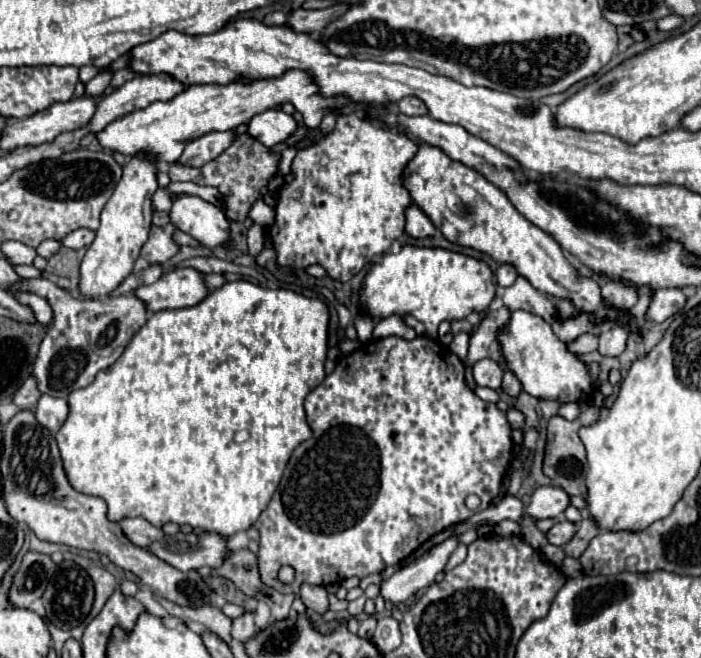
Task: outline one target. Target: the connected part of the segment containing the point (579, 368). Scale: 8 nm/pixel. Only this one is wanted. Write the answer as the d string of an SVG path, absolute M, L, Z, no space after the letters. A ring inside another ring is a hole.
M526 310L512 312L510 322L498 334L502 352L506 356L508 368L522 382L524 392L540 400L558 400L558 402L588 402L596 390L586 364L560 342L550 324Z

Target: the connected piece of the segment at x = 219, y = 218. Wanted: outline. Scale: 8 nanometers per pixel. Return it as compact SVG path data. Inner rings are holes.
M178 194L170 210L170 222L208 248L216 248L228 238L230 224L222 210L198 196Z

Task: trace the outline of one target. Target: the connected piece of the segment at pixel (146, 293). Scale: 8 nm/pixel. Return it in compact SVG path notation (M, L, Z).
M176 268L150 286L140 286L136 296L148 304L150 312L166 308L196 306L208 296L202 274L194 268Z

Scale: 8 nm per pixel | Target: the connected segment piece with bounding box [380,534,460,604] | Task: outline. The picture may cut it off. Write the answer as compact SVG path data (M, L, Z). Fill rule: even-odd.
M452 534L444 542L426 550L420 558L402 566L394 576L382 582L382 590L380 590L382 598L400 604L408 600L414 592L430 586L436 574L444 570L450 554L458 548L458 544L460 544L460 536Z

